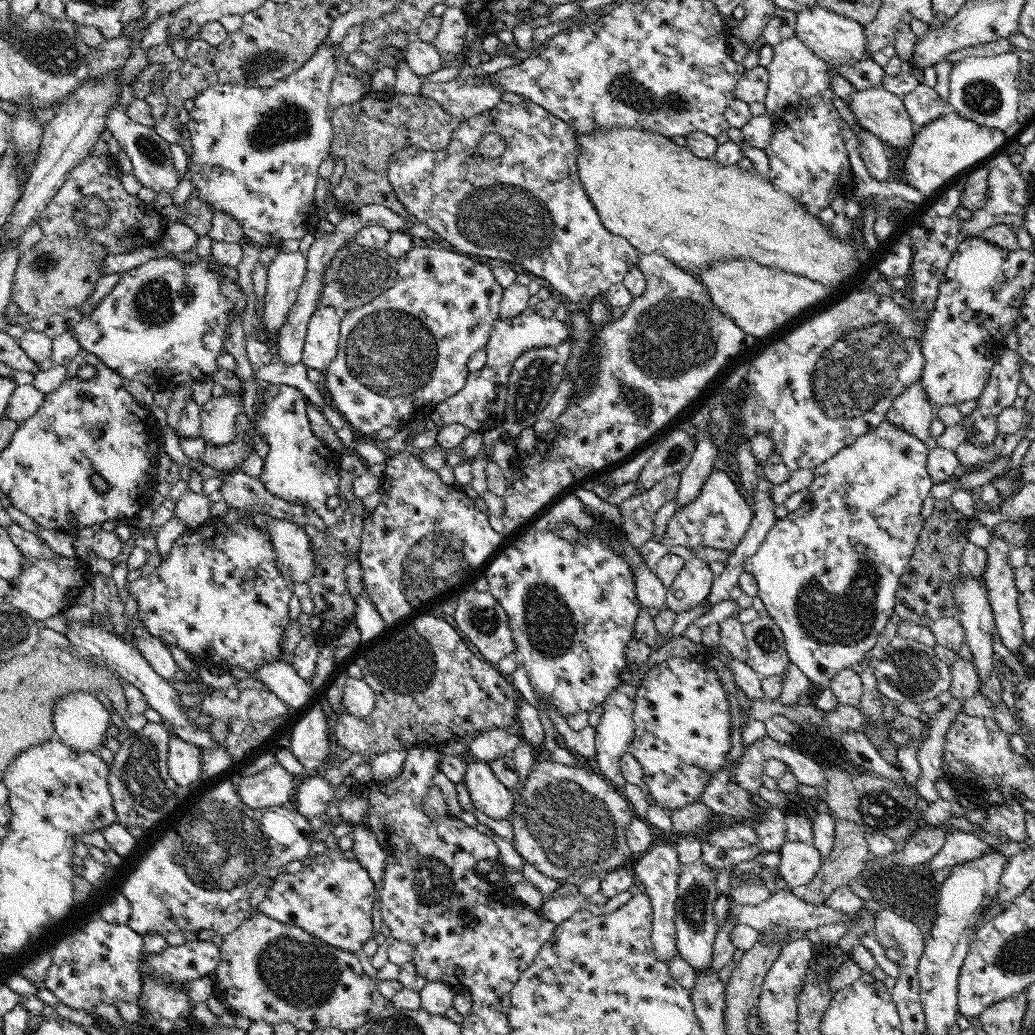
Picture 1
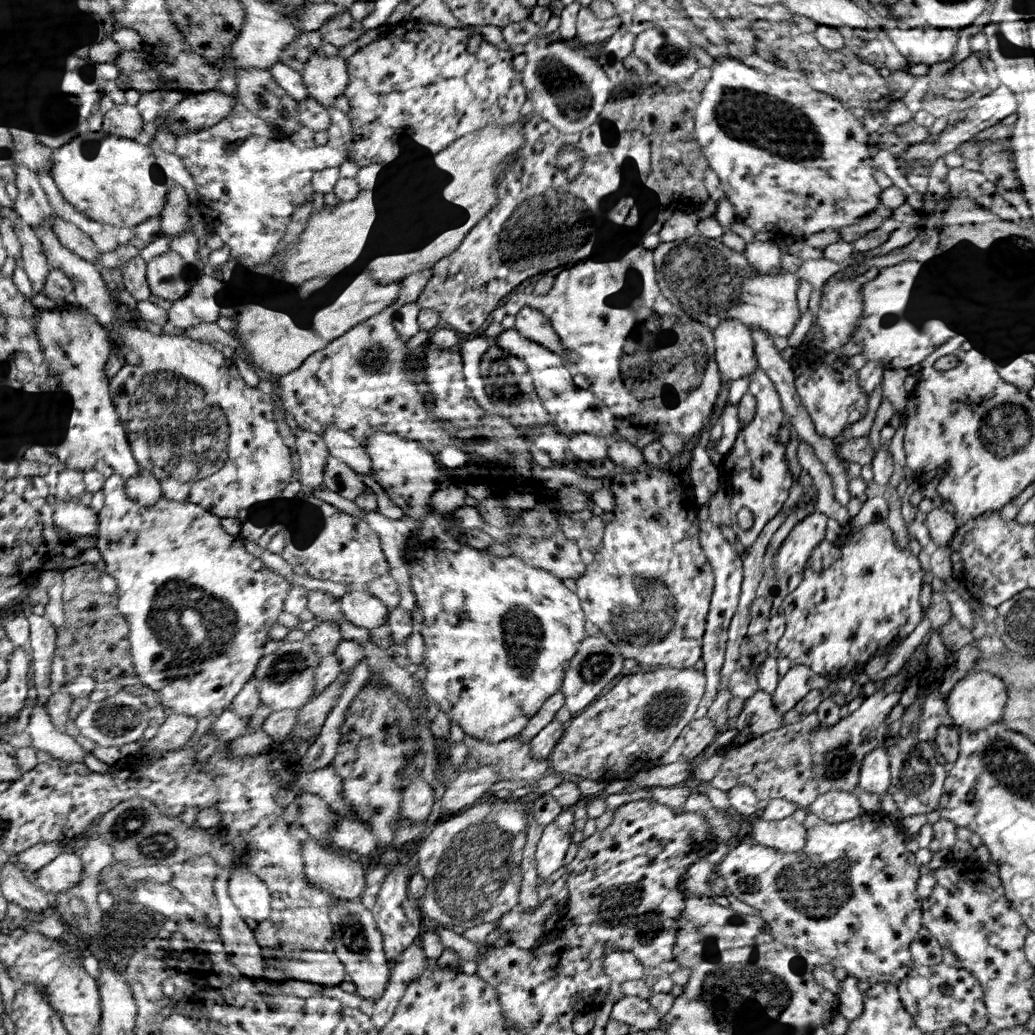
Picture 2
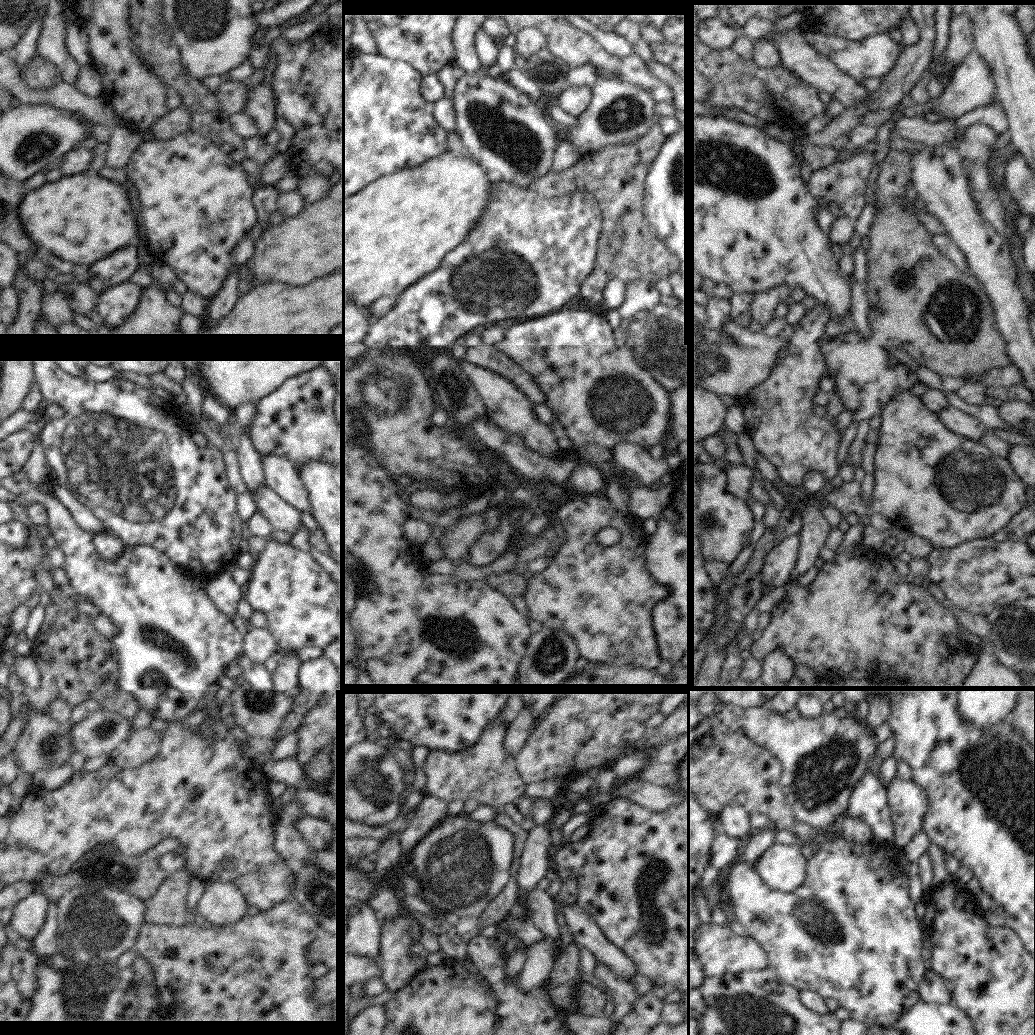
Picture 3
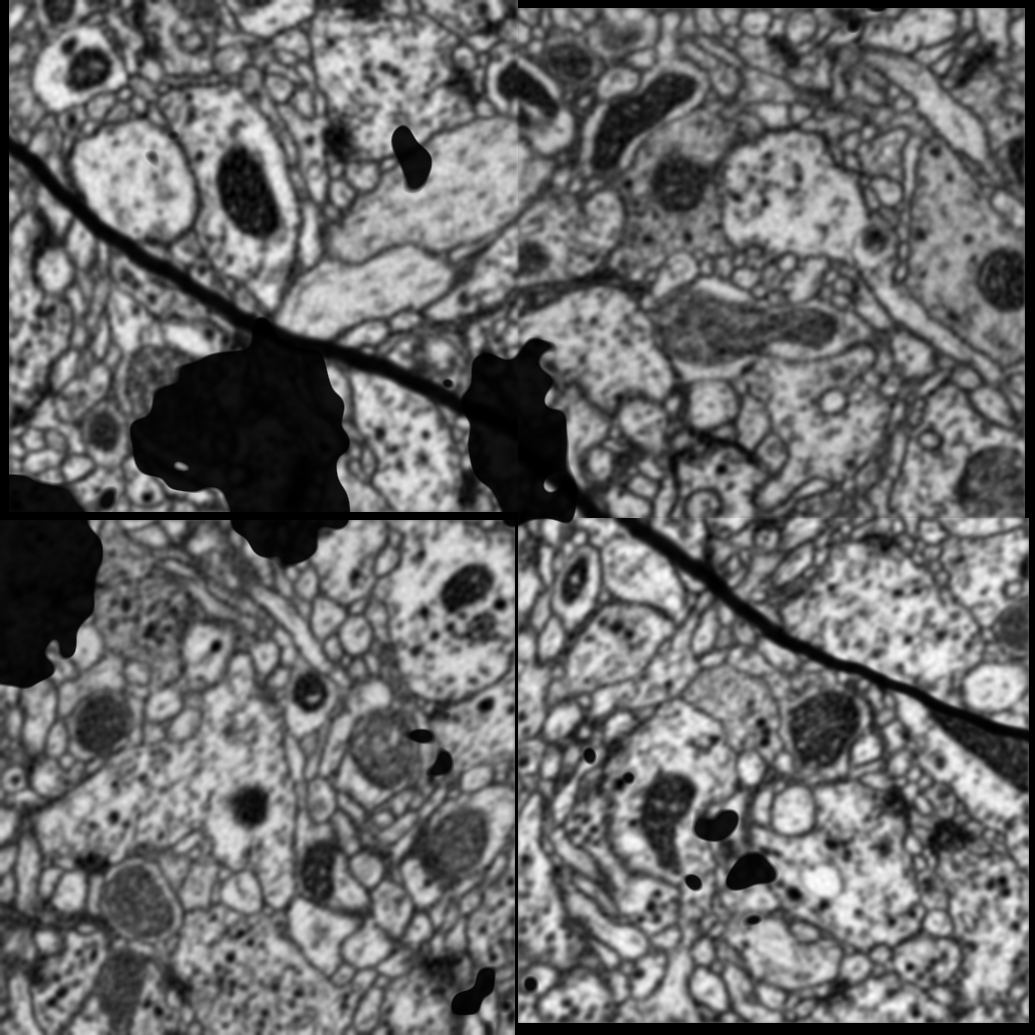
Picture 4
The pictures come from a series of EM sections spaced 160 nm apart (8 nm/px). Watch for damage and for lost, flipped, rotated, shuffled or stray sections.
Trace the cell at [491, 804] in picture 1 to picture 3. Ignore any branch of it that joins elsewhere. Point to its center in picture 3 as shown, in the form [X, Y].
[533, 867]

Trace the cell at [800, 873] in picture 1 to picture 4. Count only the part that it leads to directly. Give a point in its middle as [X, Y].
[243, 891]

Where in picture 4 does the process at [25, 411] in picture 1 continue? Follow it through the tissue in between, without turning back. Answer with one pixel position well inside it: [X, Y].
[990, 401]

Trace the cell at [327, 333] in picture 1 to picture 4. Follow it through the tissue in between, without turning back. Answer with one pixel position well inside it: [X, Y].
[711, 404]

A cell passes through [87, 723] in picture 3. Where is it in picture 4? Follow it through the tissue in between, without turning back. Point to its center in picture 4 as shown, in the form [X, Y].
[159, 708]

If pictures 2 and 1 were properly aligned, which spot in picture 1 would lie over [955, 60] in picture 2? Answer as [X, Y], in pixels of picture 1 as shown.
[103, 42]

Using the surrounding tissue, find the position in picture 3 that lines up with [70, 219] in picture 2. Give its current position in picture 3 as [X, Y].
[23, 256]

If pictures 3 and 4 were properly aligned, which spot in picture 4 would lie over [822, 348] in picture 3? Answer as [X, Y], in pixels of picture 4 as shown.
[866, 327]

